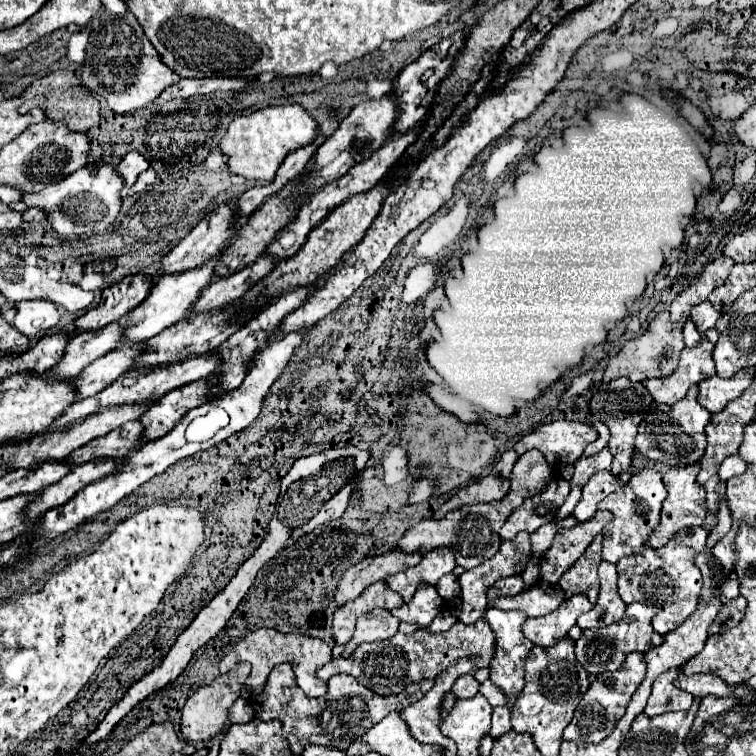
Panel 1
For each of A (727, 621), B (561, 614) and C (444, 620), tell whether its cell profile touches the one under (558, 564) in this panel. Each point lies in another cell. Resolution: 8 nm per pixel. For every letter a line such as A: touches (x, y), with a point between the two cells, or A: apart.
A: apart
B: apart
C: apart

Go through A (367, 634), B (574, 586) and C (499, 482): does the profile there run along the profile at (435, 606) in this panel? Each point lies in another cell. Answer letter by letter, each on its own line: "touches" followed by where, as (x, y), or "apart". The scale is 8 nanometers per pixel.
A: touches (395, 616)
B: apart
C: apart

